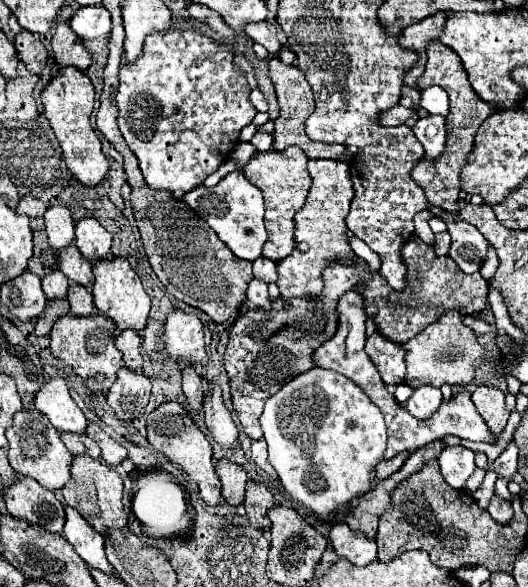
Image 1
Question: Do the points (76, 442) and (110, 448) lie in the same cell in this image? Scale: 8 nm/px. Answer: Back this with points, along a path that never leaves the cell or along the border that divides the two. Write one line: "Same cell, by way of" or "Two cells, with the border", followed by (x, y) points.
Two cells, with the border (86, 432), (86, 435), (88, 435), (90, 439), (93, 439), (100, 446), (101, 460)

